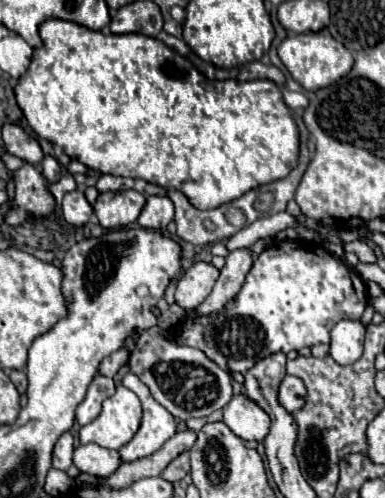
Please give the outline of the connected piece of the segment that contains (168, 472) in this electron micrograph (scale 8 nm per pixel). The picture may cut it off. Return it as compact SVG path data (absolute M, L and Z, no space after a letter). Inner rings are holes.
M182 452L182 458L174 460L174 462L162 472L162 478L164 478L164 480L170 480L170 482L178 482L178 480L182 480L188 472L190 472L190 456L188 456L188 452Z

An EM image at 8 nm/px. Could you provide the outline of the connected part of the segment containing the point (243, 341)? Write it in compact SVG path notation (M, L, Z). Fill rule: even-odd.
M290 240L290 242L276 242L268 246L258 260L254 262L250 274L246 276L246 282L240 290L240 294L226 304L222 318L218 314L210 316L194 316L194 310L188 310L180 324L172 330L172 340L176 344L186 344L192 348L202 350L212 362L216 362L222 370L228 374L240 372L246 374L258 360L290 350L300 350L304 346L314 344L328 344L330 342L330 330L340 320L360 320L364 308L368 304L368 290L364 280L344 266L344 262L326 252L322 244L308 242L308 240Z

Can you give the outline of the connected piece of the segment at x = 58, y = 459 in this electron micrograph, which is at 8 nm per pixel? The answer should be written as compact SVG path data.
M70 432L62 434L54 446L52 452L52 466L56 470L68 470L72 466L72 454L74 454L74 438Z

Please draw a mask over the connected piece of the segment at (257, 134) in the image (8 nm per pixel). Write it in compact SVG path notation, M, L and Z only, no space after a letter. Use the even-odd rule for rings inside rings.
M46 20L40 26L40 36L44 46L34 50L32 64L26 74L18 78L16 84L16 100L22 108L28 124L32 130L52 142L58 144L72 160L80 160L88 168L100 172L100 174L112 174L112 176L128 176L128 178L142 178L150 184L158 184L162 188L174 188L180 190L198 210L212 210L226 202L236 200L238 196L250 192L256 186L270 184L274 180L282 180L298 166L298 152L300 152L300 132L292 118L290 108L284 104L282 88L274 84L272 80L252 80L252 82L238 82L238 80L208 80L202 78L202 74L192 66L192 62L186 56L180 56L172 48L168 48L158 38L142 36L142 34L108 34L92 32L84 26L78 26L74 22L66 20Z

